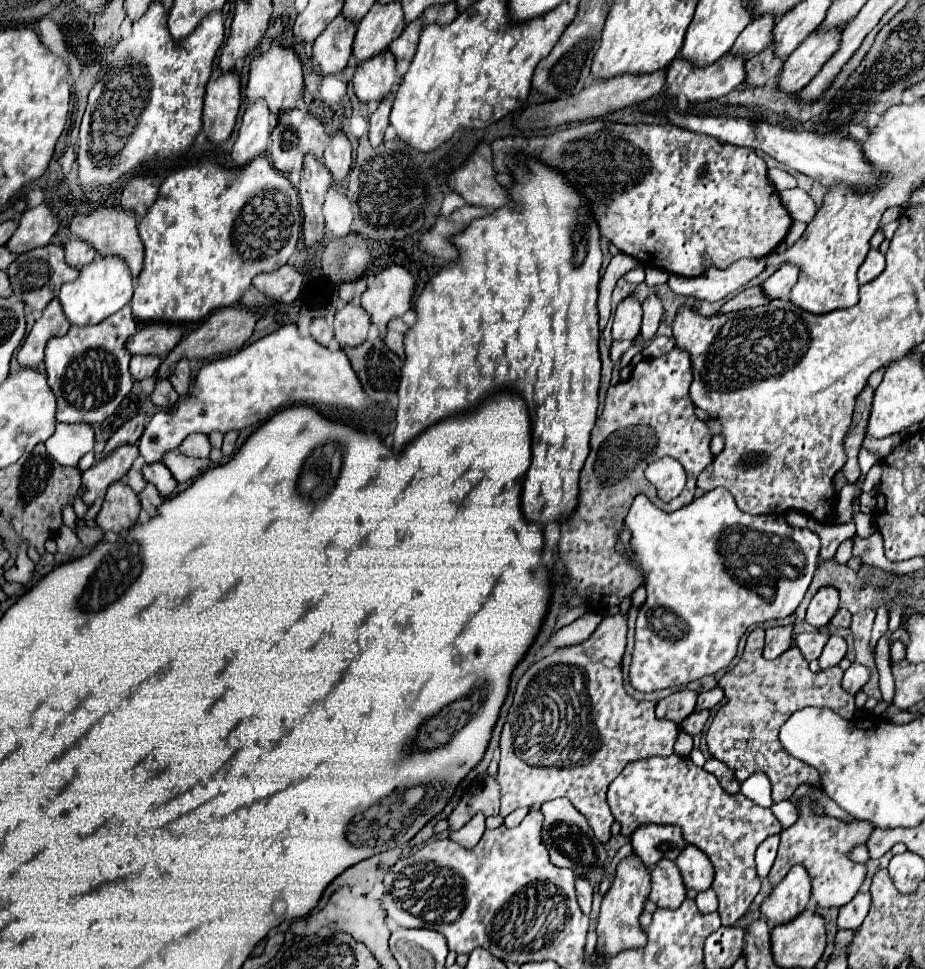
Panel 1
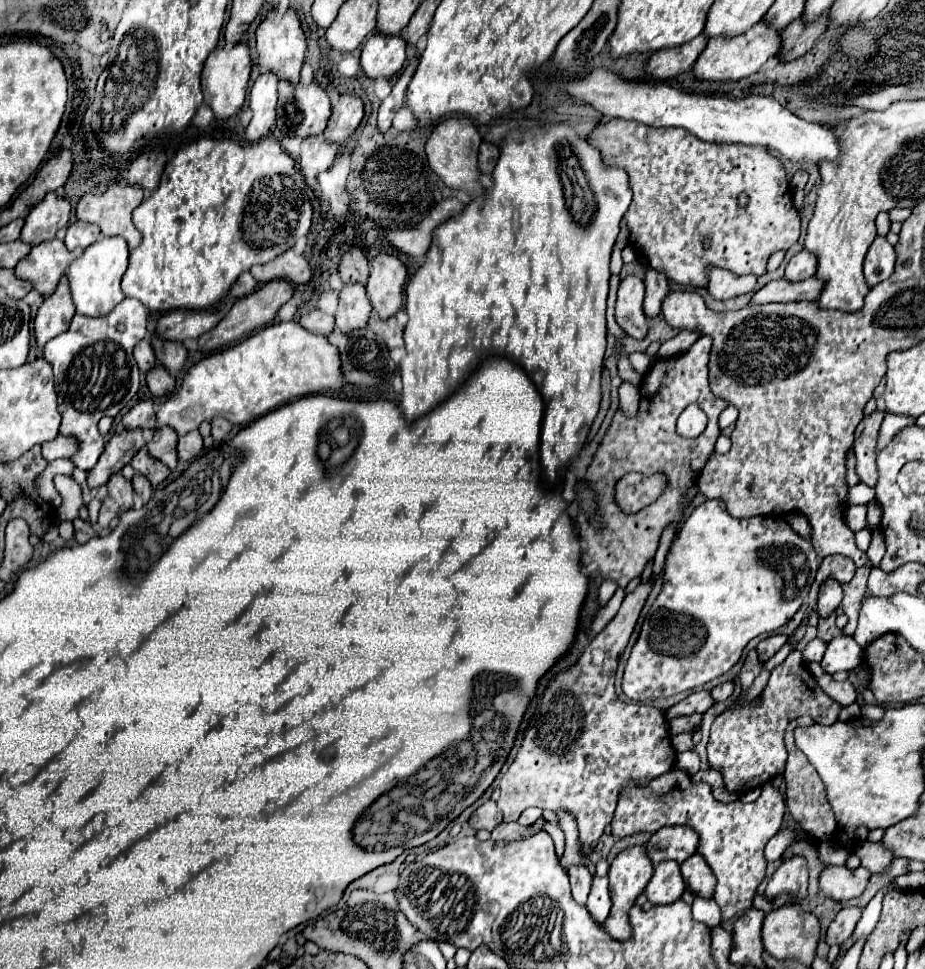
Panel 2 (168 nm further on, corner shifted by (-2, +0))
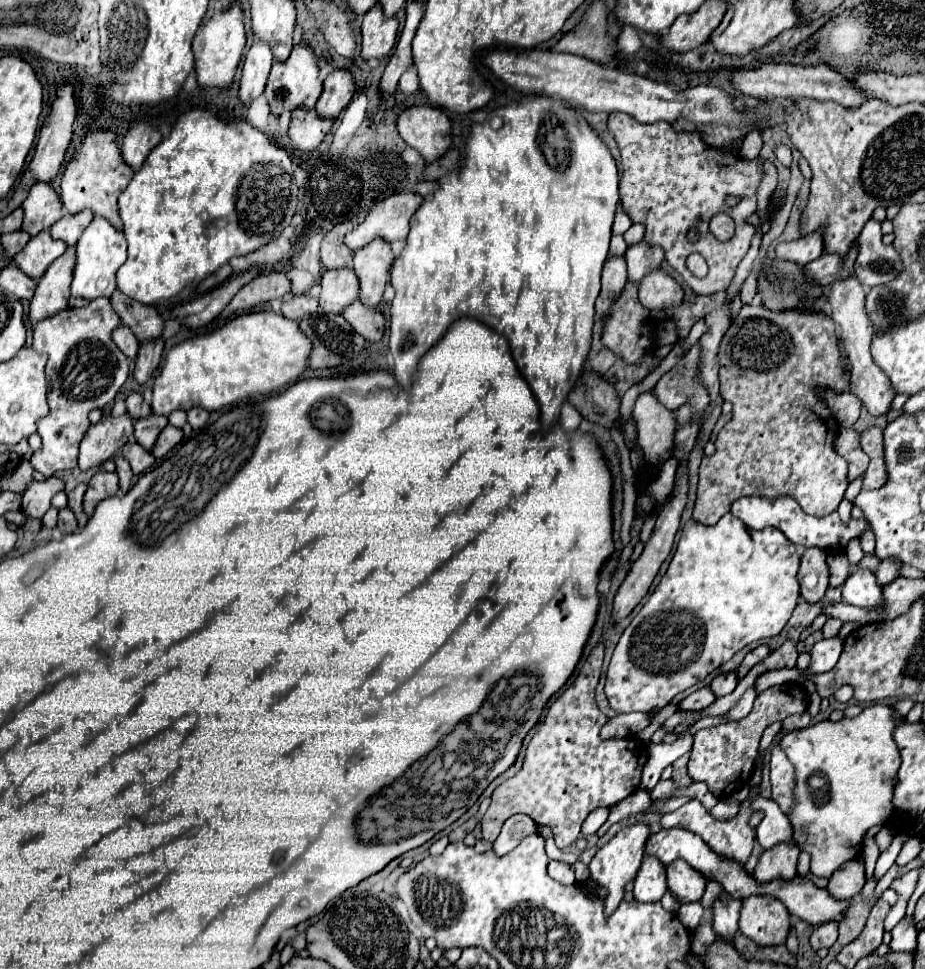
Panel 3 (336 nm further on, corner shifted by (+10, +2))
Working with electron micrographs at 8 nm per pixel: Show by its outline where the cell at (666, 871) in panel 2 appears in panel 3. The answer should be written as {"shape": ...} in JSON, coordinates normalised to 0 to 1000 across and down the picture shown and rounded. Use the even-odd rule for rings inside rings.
{"shape":[[[696,884],[694,895],[685,907],[685,928],[694,932],[714,930],[720,920],[720,895],[709,884]]]}

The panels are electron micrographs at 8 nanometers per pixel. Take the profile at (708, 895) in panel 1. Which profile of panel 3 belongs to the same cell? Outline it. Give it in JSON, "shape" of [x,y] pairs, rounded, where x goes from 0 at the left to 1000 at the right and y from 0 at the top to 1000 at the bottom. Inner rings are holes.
{"shape":[[[752,930],[752,932],[739,932],[739,934],[735,934],[735,938],[733,938],[733,948],[746,959],[746,961],[750,961],[755,955],[757,955],[757,948],[759,948],[759,942],[761,942],[761,936]]]}

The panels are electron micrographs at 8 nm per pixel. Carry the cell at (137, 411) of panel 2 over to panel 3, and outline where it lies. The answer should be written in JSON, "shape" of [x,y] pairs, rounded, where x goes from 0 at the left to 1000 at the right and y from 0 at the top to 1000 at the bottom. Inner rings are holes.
{"shape":[[[143,406],[138,412],[136,412],[136,424],[143,432],[156,432],[164,426],[162,418],[154,412],[151,406]]]}

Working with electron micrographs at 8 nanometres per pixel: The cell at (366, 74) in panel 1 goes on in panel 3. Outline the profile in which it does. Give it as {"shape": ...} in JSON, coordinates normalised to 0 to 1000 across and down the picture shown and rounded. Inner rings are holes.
{"shape":[[[404,5],[391,20],[389,26],[391,34],[391,46],[389,46],[389,59],[394,63],[400,61],[415,61],[426,44],[428,44],[428,34],[430,34],[430,22],[428,18],[415,20],[411,5]]]}

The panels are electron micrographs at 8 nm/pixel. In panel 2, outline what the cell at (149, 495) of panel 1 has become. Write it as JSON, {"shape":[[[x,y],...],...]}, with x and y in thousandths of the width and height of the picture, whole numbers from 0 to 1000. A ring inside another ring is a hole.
{"shape":[[[147,488],[147,490],[143,492],[143,501],[145,501],[145,507],[154,511],[156,519],[160,519],[160,515],[164,513],[164,501],[162,501],[162,496],[160,496],[158,492],[154,492],[154,490]]]}

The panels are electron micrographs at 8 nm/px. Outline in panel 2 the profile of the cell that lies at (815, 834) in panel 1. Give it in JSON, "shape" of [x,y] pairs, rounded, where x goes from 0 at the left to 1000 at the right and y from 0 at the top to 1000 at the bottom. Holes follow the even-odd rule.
{"shape":[[[893,895],[886,903],[886,917],[904,930],[917,930],[930,926],[938,913],[941,899],[928,895],[923,899],[915,895]]]}

